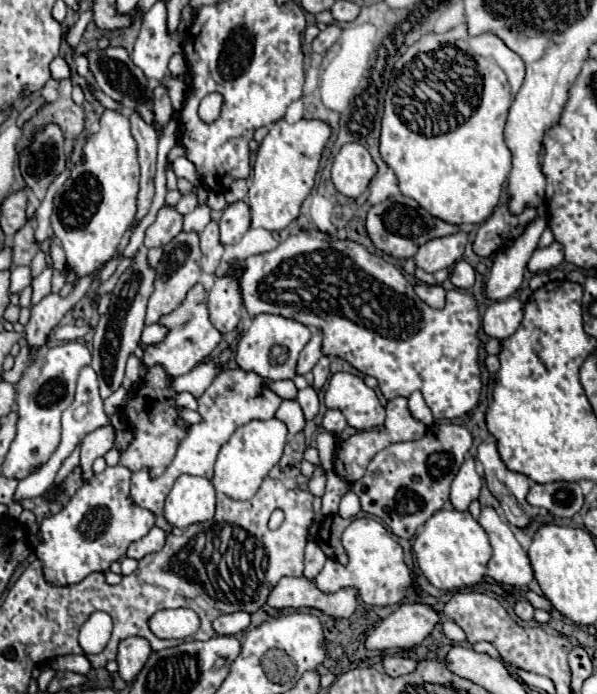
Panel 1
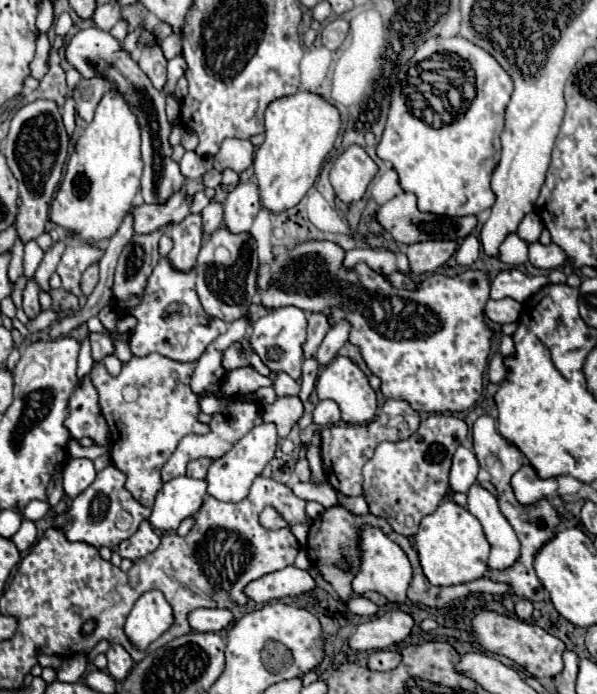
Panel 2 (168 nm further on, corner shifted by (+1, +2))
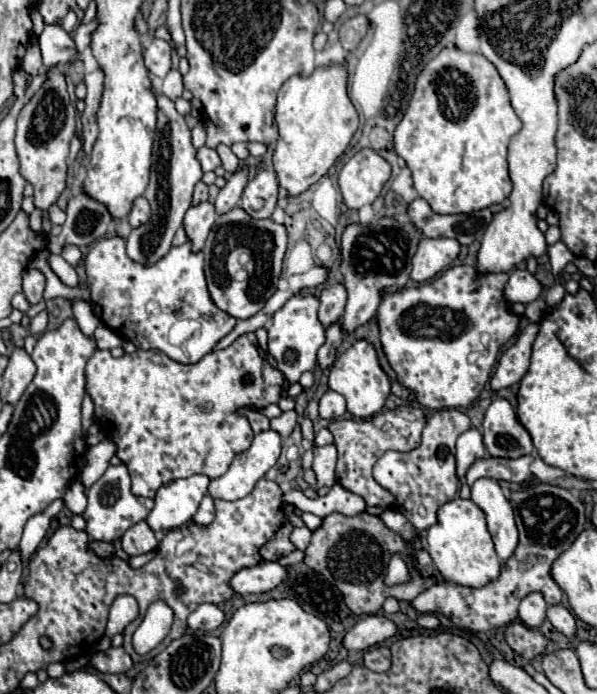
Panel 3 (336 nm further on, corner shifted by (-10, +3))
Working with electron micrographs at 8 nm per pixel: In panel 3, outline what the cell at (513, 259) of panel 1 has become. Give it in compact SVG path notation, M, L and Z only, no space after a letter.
M515 269L505 285L505 299L509 303L531 303L543 295L543 283L539 283L527 269Z

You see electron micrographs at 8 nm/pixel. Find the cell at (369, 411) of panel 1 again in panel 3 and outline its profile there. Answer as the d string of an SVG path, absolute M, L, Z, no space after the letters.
M355 341L331 367L329 371L329 389L337 391L347 401L347 411L357 419L367 419L379 413L385 405L385 399L391 393L391 383L385 371L381 369L377 361L377 353L371 343L367 341Z

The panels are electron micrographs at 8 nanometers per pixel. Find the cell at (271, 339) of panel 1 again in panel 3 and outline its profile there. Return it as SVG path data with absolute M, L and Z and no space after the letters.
M291 297L271 319L267 327L269 333L269 353L277 359L277 369L289 379L289 383L299 381L301 373L317 369L317 349L325 343L325 329L317 319L319 301L317 297Z

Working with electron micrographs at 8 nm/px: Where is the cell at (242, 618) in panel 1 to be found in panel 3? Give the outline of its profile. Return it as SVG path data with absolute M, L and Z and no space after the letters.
M211 603L199 605L187 619L193 631L215 631L223 625L223 621L225 621L225 613L217 605L211 605Z

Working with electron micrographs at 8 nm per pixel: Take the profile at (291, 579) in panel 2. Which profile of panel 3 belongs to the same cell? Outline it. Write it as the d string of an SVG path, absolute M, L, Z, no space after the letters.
M261 563L259 567L241 569L233 579L231 587L235 593L267 593L277 589L289 575L289 565L281 563Z

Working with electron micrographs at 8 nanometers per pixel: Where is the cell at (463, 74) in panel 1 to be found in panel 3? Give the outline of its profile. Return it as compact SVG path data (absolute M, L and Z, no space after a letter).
M445 47L423 67L415 81L409 107L395 129L395 153L405 159L413 173L415 191L435 213L473 213L495 203L503 203L509 197L511 179L507 173L507 145L519 129L519 117L511 107L507 85L503 83L497 67L481 53Z

